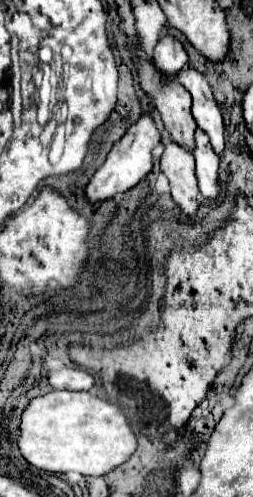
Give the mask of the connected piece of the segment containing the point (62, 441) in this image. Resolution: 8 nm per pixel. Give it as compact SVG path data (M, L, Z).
M63 367L49 373L49 385L65 391L51 391L33 399L21 415L19 449L31 465L51 473L75 471L101 477L129 461L137 449L137 435L131 421L110 399L85 393L95 387L95 377L91 373L77 367Z

